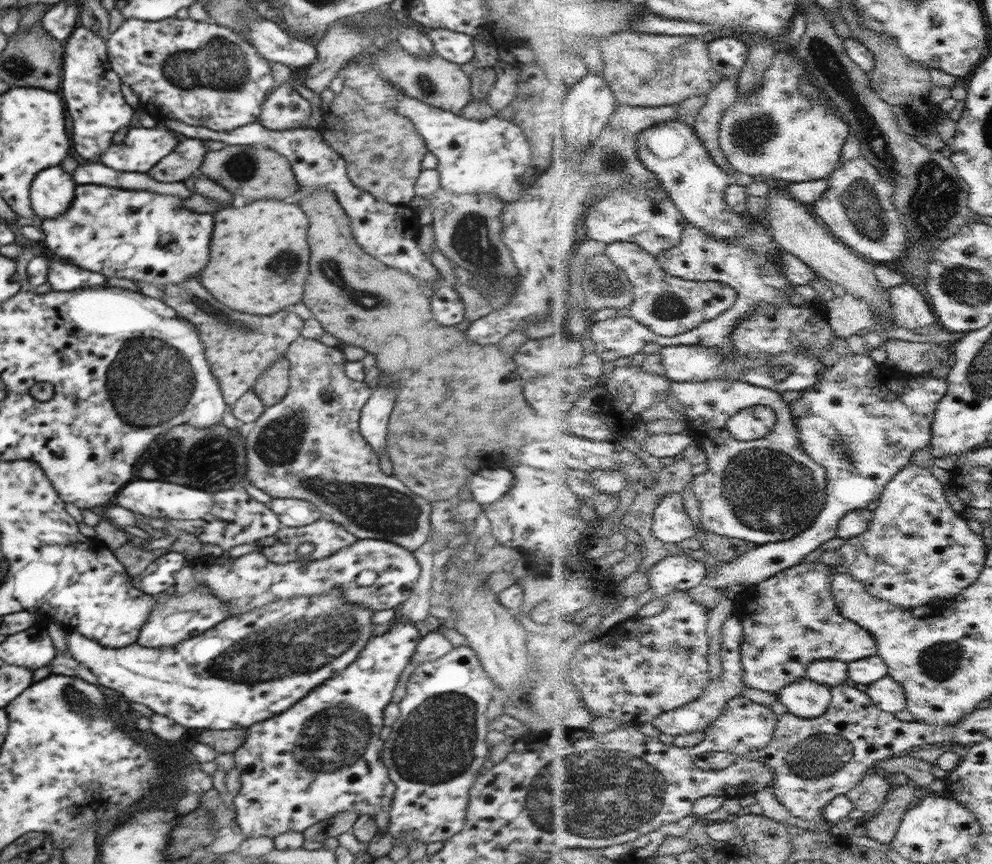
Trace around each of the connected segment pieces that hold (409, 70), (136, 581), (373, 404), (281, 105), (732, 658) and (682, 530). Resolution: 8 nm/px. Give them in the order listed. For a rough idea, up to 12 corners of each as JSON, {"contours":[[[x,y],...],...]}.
{"contours":[[[383,45],[378,69],[409,97],[457,115],[470,78],[435,51]],[[168,552],[144,572],[132,586],[157,596],[176,584],[186,565],[184,555]],[[377,386],[360,413],[361,435],[378,456],[396,392]],[[290,81],[263,102],[259,122],[270,130],[309,128],[312,105]],[[744,622],[723,625],[724,674],[696,702],[652,723],[675,737],[705,732],[747,687]],[[667,494],[654,514],[653,533],[681,544],[698,536],[684,494]]]}

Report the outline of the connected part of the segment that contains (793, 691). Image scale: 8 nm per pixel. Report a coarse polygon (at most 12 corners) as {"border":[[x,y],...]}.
{"border":[[812,677],[783,688],[780,700],[804,718],[827,714],[833,687]]}

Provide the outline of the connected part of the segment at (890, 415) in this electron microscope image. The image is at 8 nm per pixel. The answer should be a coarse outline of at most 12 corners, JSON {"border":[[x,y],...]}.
{"border":[[851,351],[791,404],[828,469],[806,533],[720,564],[762,584],[839,536],[932,446],[947,378]]}

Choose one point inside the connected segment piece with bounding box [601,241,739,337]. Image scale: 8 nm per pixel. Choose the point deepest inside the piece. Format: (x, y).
(670, 305)

